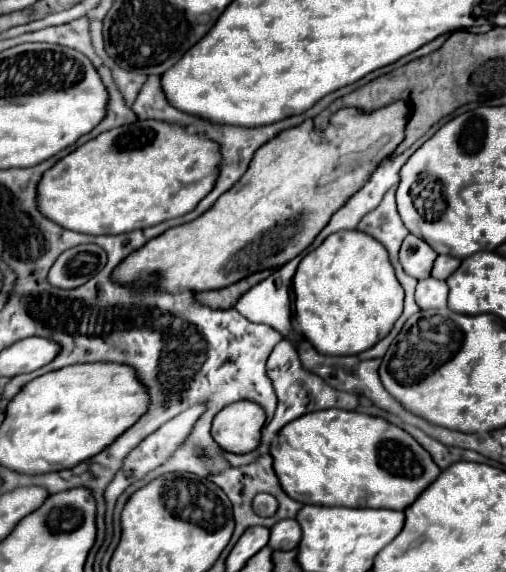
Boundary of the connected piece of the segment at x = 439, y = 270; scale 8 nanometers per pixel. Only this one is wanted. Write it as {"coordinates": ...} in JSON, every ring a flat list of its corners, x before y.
{"coordinates":[[438,256,434,262,434,268,432,268,432,276,438,280,446,280,458,268,458,264,460,264,460,260,454,256]]}

